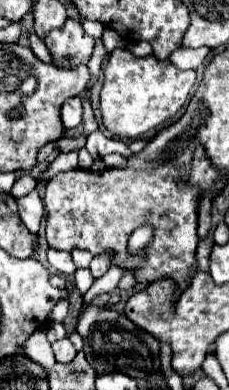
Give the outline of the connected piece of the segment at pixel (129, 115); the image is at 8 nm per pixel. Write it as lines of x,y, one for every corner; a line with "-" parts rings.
116,49
110,55
110,61
104,69
104,85
100,91
100,115
104,121
104,127
118,137
134,139
144,135
146,131
154,129
156,125
168,121
178,113
178,109
188,101
190,89
196,83
194,71
180,71
170,61
158,61
154,55
150,57
136,57
128,49

